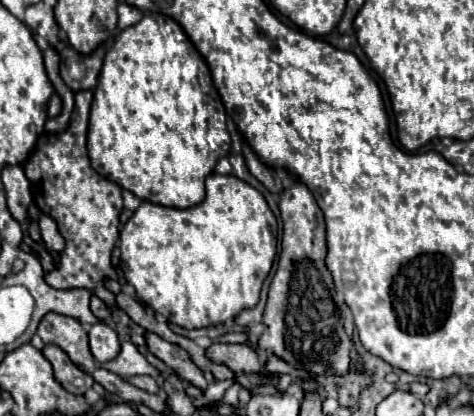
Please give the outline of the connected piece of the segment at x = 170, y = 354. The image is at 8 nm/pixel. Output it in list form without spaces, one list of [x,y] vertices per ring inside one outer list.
[[[149,330],[145,332],[145,346],[151,354],[155,354],[169,368],[173,368],[179,374],[179,378],[189,380],[193,386],[199,386],[203,390],[207,388],[207,380],[203,378],[203,372],[189,360],[189,354],[183,348],[159,338],[157,334],[153,334]]]

